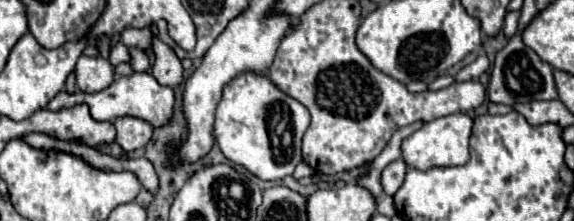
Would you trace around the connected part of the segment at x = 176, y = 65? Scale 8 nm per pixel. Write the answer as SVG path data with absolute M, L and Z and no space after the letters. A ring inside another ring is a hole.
M154 37L154 65L152 65L152 75L158 83L162 85L170 85L170 87L178 87L184 77L182 77L182 63L176 57L176 53L162 43L160 39Z

